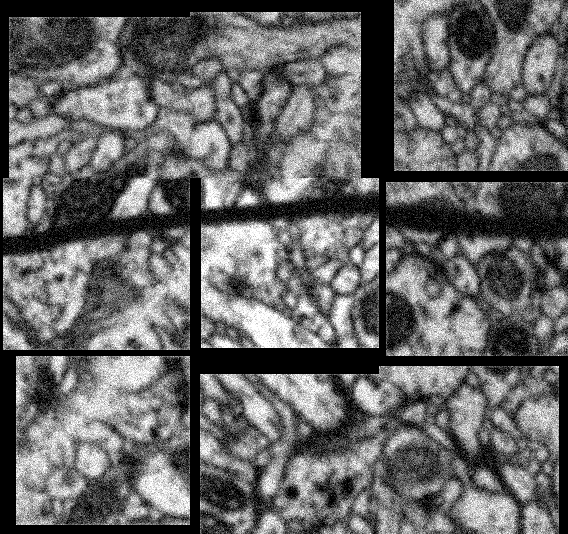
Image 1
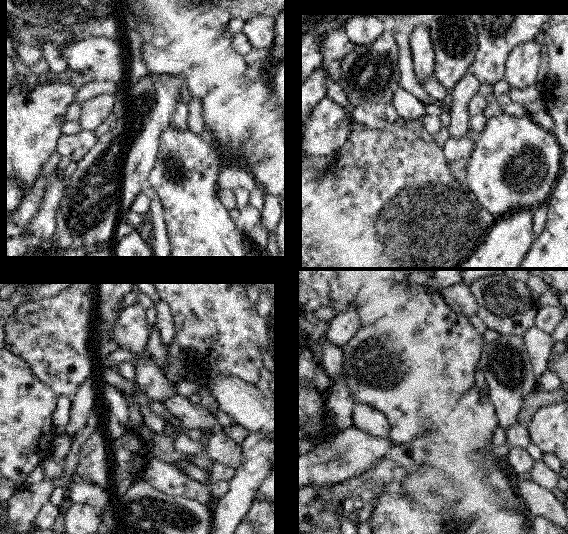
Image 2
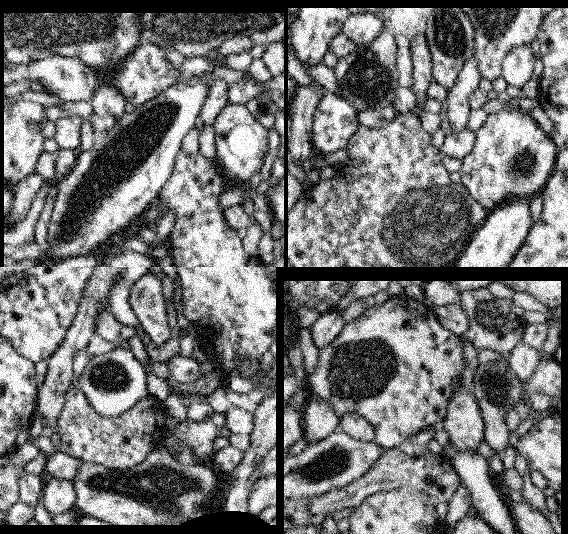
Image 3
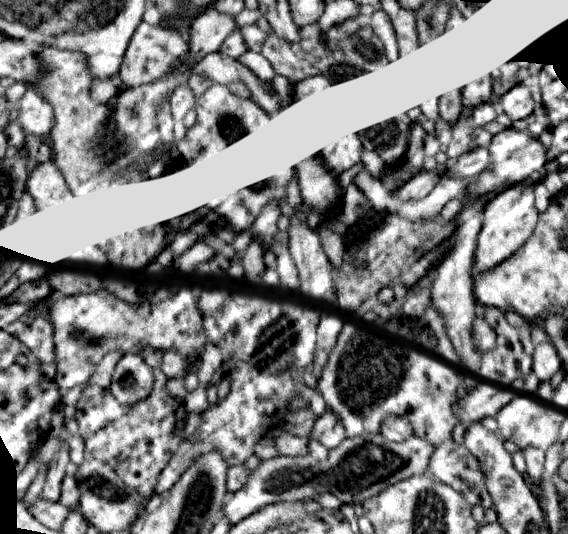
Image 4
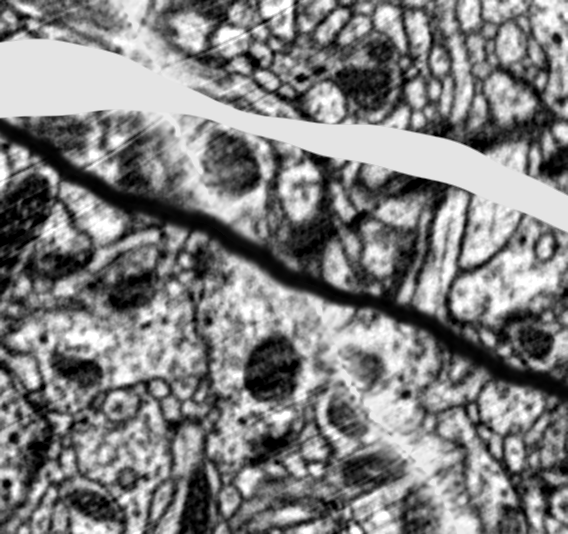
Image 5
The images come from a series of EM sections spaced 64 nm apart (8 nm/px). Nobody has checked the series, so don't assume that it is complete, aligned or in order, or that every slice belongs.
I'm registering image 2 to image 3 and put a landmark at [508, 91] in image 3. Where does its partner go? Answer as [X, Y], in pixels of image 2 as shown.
[511, 93]

